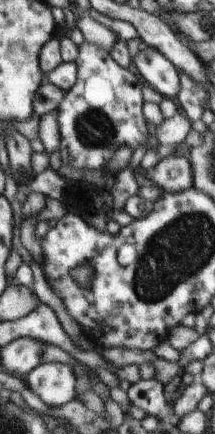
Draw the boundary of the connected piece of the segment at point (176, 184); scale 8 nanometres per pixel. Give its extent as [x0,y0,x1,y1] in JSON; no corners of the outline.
[135,156,194,193]

